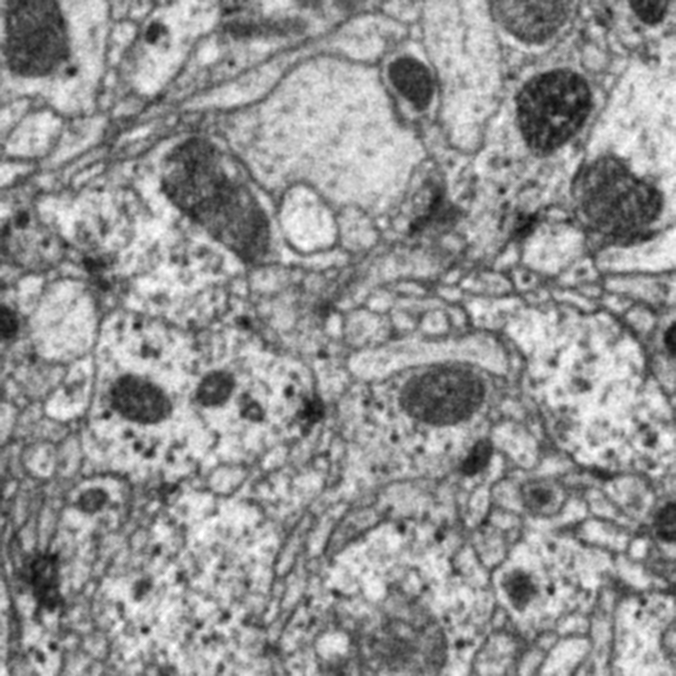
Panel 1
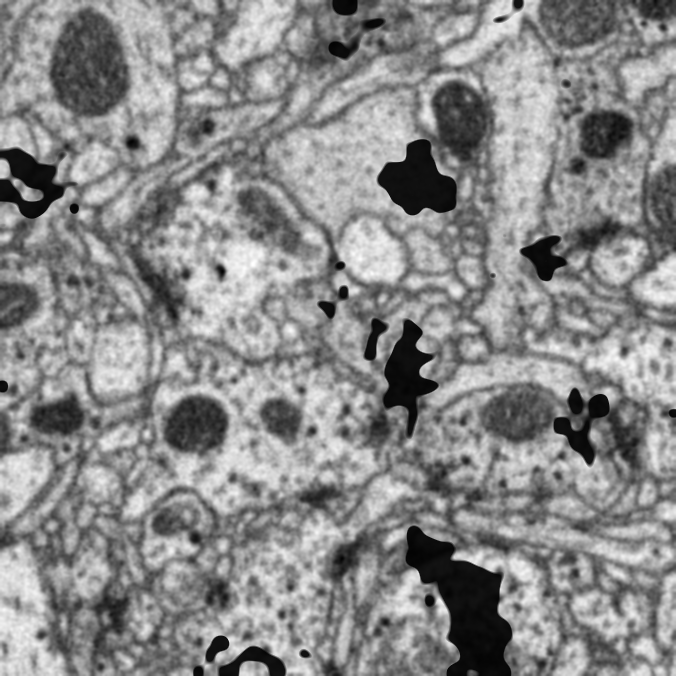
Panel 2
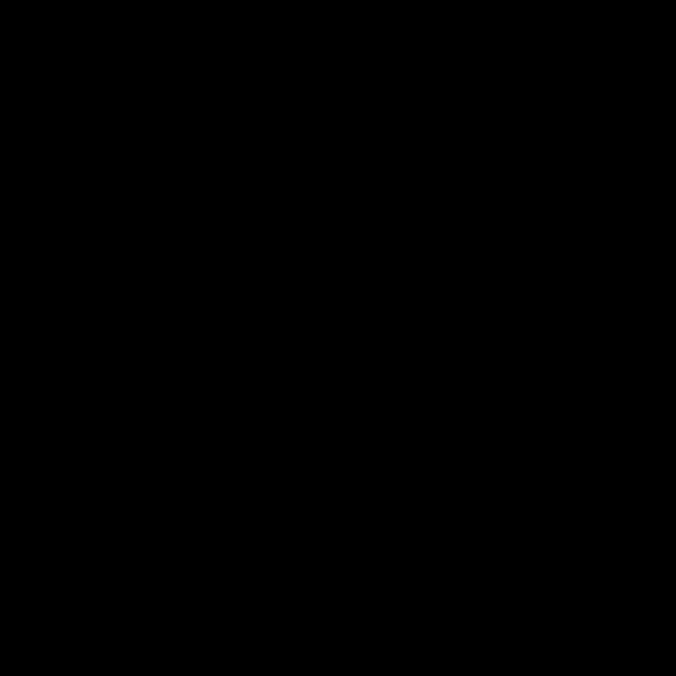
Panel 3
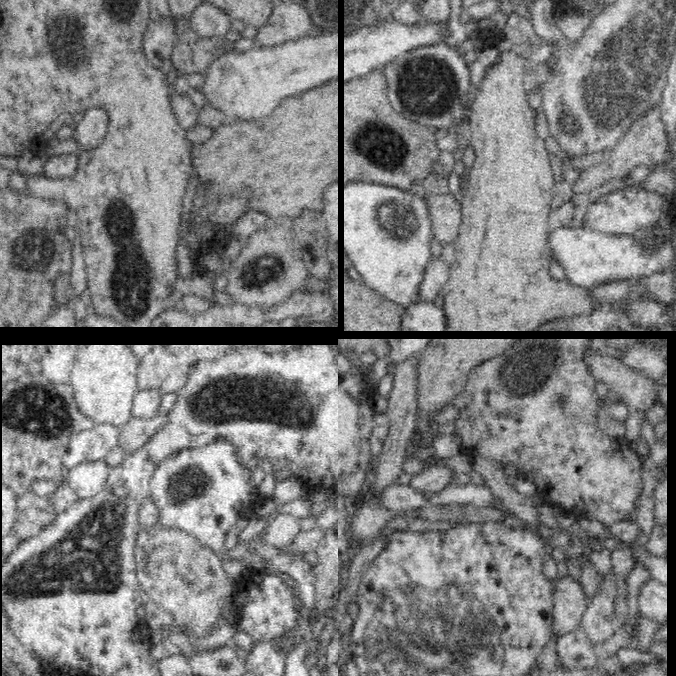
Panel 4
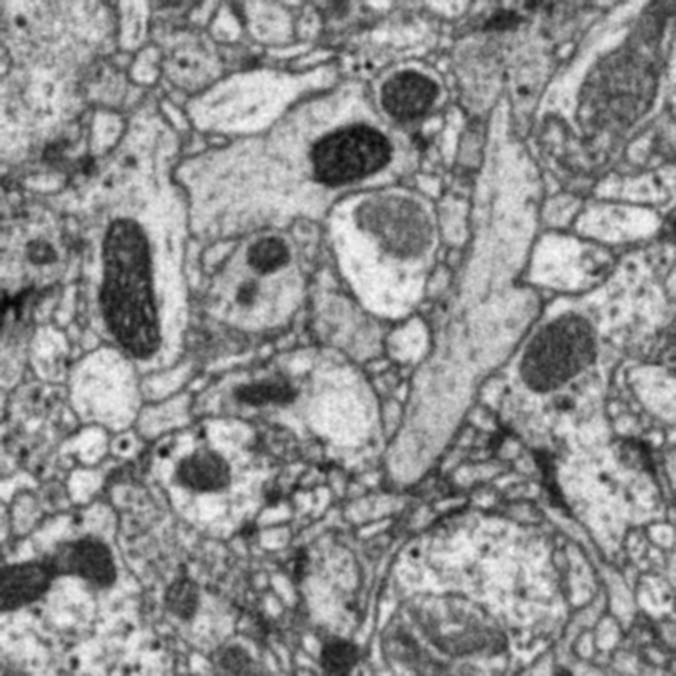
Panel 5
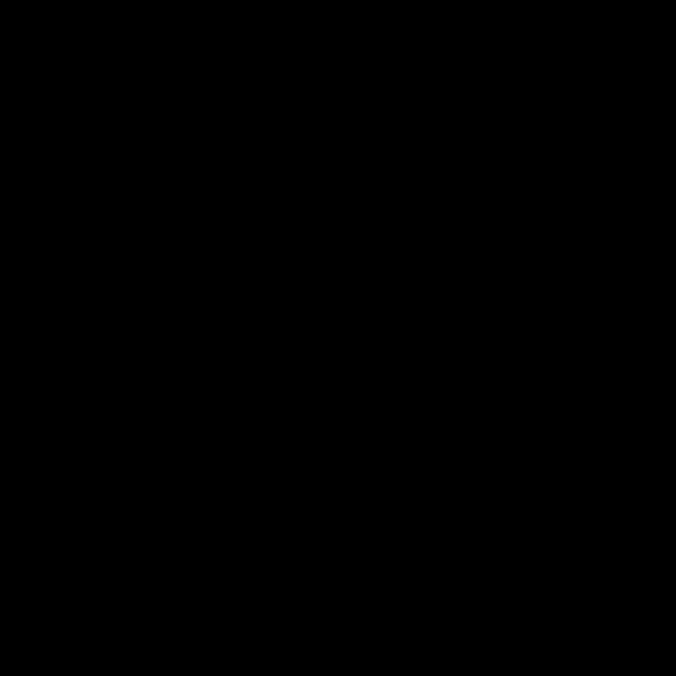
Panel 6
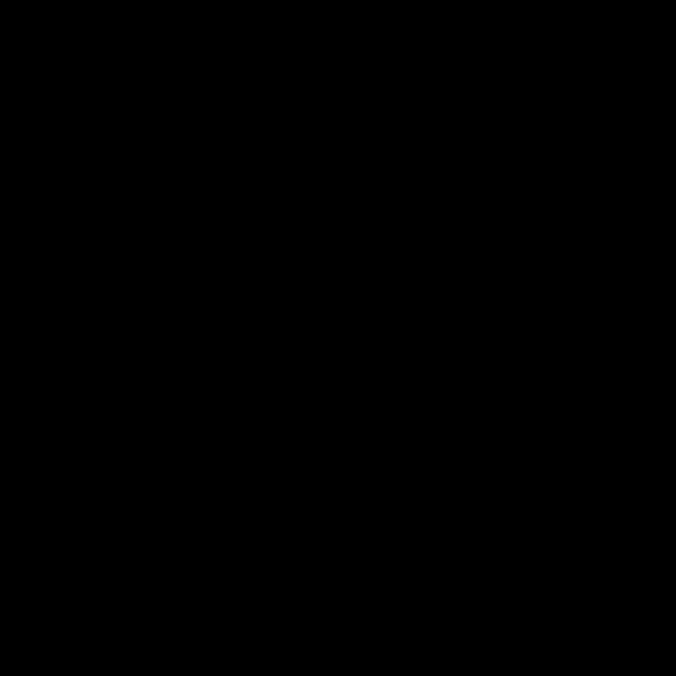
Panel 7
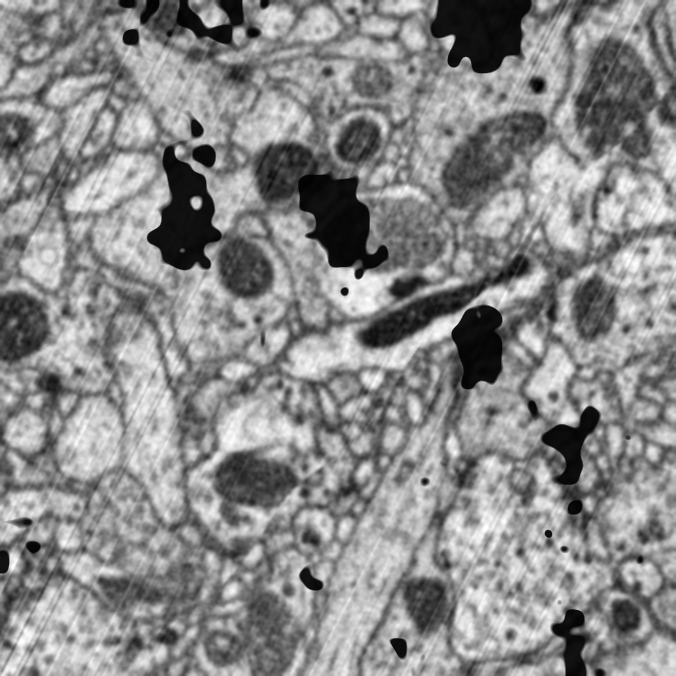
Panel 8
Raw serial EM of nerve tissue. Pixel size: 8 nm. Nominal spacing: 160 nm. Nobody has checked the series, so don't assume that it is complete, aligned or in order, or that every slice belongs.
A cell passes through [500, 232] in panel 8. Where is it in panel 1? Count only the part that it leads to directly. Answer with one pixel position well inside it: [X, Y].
[357, 234]

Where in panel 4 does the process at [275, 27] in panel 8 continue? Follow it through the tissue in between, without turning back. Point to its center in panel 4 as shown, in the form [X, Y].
[206, 21]

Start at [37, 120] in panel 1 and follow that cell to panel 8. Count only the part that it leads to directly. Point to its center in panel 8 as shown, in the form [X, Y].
[137, 129]

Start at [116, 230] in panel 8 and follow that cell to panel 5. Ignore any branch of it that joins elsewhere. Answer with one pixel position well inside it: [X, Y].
[330, 145]

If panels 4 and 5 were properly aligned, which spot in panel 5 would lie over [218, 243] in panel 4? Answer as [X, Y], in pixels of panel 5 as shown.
[218, 255]

